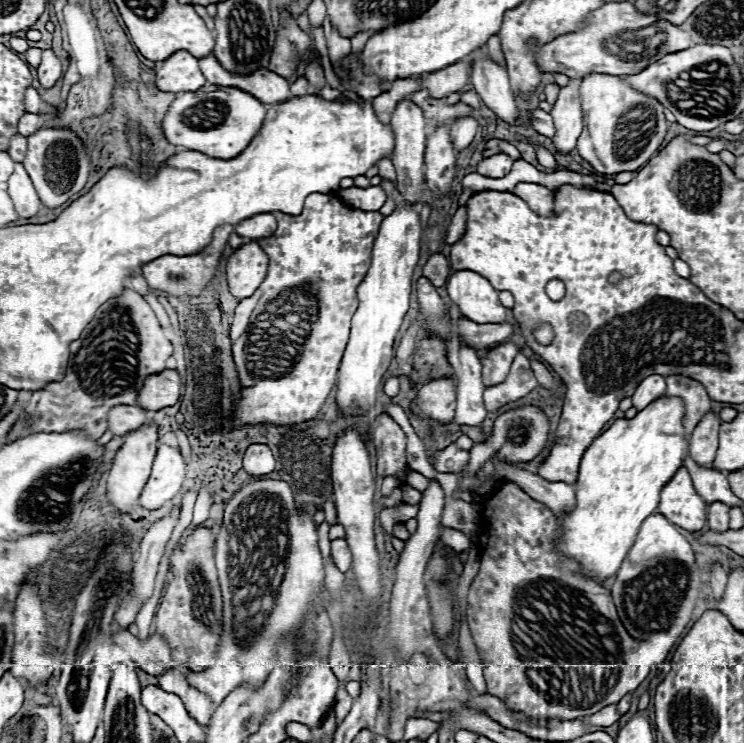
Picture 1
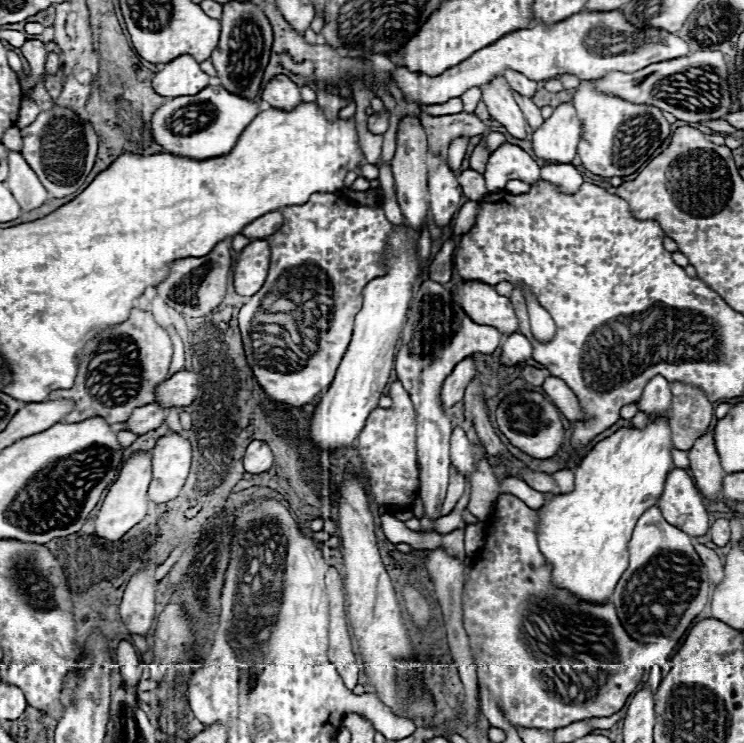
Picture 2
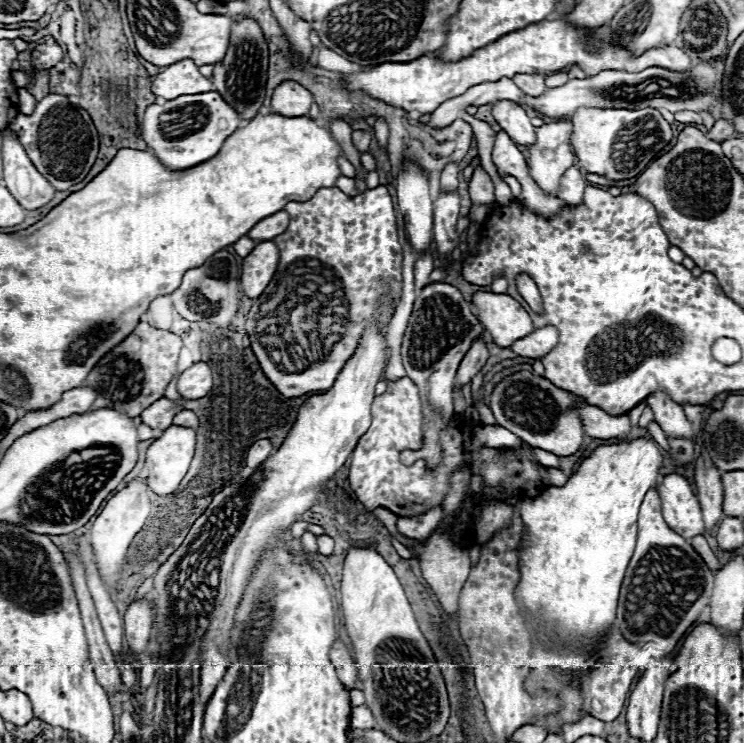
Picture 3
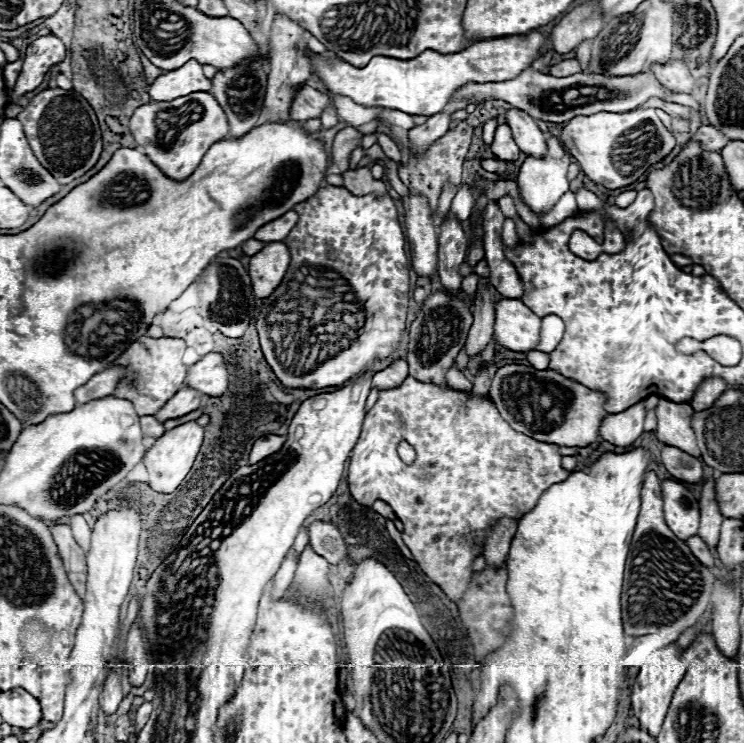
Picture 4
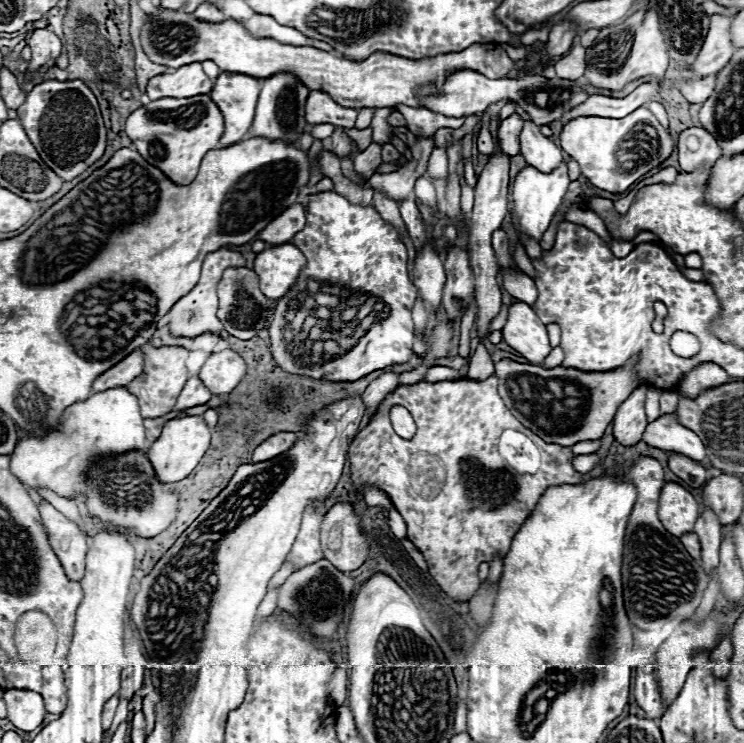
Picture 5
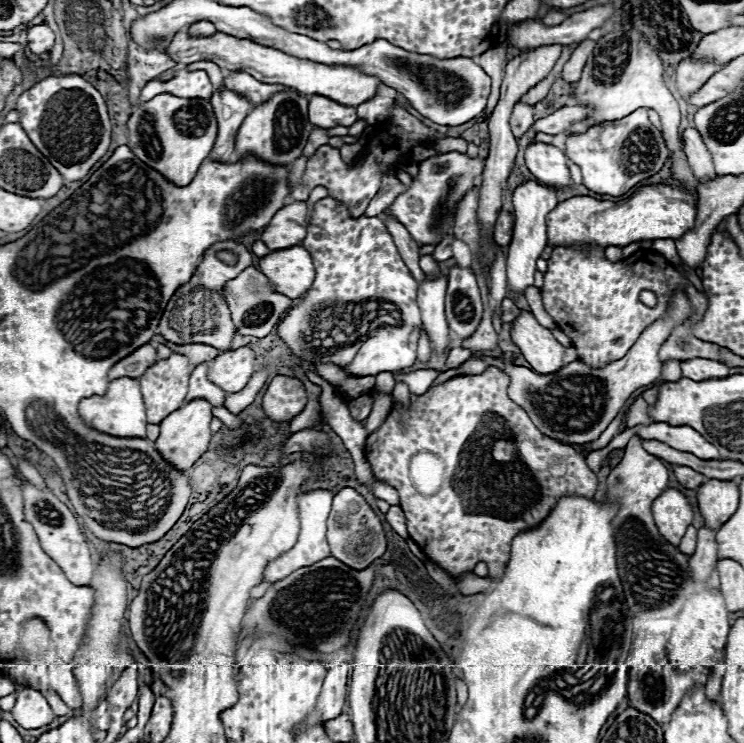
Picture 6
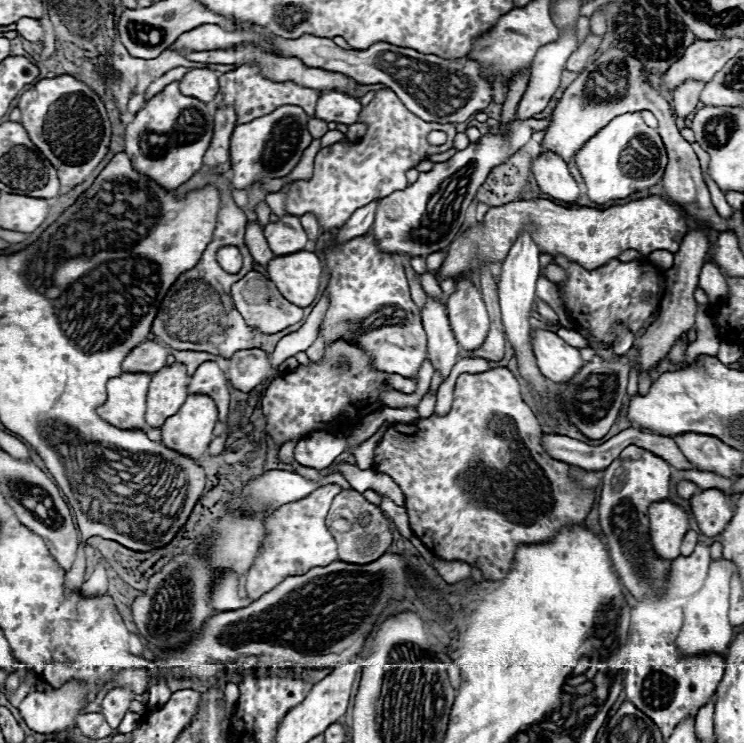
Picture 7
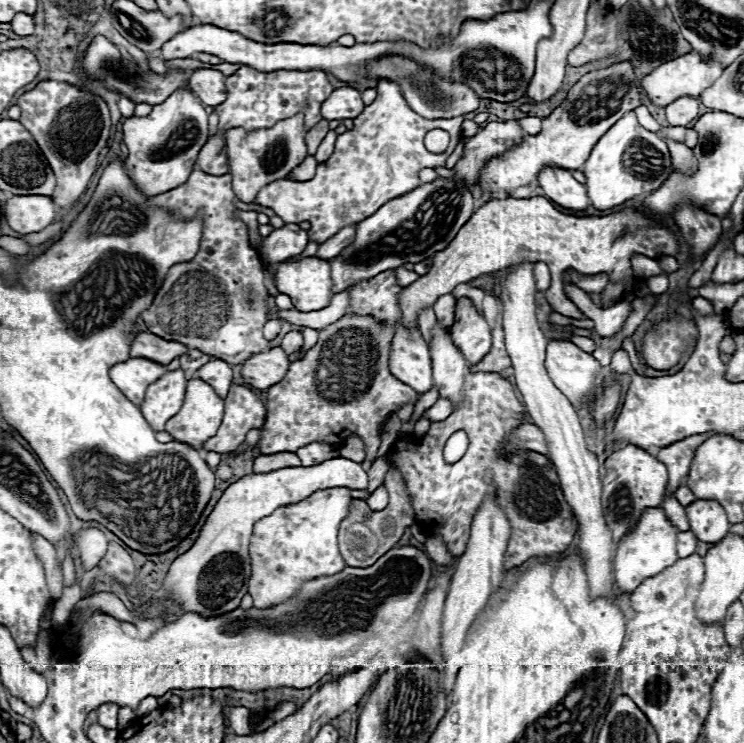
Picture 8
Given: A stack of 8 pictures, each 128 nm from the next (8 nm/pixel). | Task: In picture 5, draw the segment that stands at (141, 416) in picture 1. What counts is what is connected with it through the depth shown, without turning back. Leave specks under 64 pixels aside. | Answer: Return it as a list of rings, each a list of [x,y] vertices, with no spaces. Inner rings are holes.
[[[192,376],[192,378],[186,382],[184,390],[180,392],[174,410],[186,410],[186,408],[192,408],[192,406],[206,404],[210,398],[212,398],[212,392],[200,382],[198,376]]]

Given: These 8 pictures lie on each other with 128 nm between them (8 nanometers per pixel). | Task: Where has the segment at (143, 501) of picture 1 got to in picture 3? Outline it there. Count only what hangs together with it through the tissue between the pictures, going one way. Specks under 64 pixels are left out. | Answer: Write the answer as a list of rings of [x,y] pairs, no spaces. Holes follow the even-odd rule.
[[[174,424],[152,442],[146,454],[148,486],[152,492],[160,496],[176,492],[194,456],[194,446],[196,430]]]

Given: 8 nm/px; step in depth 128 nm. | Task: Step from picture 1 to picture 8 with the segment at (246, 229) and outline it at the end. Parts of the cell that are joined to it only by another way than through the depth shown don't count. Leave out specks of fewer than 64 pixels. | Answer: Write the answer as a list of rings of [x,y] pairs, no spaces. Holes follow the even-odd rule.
[[[284,224],[282,228],[268,234],[262,242],[262,254],[270,264],[284,262],[298,256],[308,244],[308,232],[298,224]]]

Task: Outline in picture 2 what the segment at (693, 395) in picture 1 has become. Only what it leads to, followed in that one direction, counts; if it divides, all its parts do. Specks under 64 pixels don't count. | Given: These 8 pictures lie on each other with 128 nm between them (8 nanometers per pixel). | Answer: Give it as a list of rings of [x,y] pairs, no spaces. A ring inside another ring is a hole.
[[[680,382],[672,384],[672,412],[670,412],[670,428],[672,428],[672,444],[678,450],[690,450],[696,442],[696,438],[700,438],[700,434],[704,434],[704,430],[708,430],[710,422],[714,416],[714,406],[706,400],[706,394],[700,388],[694,386],[686,386]]]

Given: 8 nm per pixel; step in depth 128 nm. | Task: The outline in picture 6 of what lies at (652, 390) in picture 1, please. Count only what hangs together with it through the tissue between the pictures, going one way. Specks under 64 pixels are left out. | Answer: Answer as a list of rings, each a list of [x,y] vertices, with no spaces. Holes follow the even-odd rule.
[[[654,422],[648,426],[634,426],[634,428],[626,428],[624,432],[620,432],[604,450],[594,450],[586,456],[586,462],[590,464],[590,468],[594,472],[598,472],[598,466],[602,462],[602,458],[612,450],[612,448],[624,448],[630,440],[630,436],[640,436],[644,440],[660,440],[672,448],[678,448],[682,452],[690,452],[700,460],[722,460],[720,452],[716,450],[716,446],[712,446],[708,440],[704,440],[696,430],[692,430],[690,426],[670,426],[666,422]]]

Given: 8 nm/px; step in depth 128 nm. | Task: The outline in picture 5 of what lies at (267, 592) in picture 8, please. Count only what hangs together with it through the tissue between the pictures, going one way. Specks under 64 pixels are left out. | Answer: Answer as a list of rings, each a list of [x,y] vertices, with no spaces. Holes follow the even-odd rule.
[[[312,504],[304,510],[298,538],[288,554],[288,560],[292,562],[294,570],[324,558],[324,554],[320,550],[320,522],[322,522],[322,518],[324,518],[324,512],[318,512],[316,506],[312,506]]]

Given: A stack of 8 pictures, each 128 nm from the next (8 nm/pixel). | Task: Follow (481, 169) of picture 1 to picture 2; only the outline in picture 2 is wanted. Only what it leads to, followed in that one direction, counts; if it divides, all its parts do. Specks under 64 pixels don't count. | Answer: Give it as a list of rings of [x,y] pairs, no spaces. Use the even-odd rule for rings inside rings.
[[[504,142],[490,154],[484,178],[488,192],[504,190],[508,180],[522,180],[532,186],[540,180],[540,166],[520,146]]]

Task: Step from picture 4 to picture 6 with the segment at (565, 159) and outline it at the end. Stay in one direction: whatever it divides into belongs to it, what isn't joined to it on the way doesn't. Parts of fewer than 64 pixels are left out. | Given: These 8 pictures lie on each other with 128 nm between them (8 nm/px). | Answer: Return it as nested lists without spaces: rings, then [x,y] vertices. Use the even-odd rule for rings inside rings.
[[[524,182],[520,184],[514,194],[514,214],[516,214],[516,224],[514,224],[514,236],[508,246],[508,298],[520,298],[524,296],[526,288],[534,284],[534,272],[536,272],[536,260],[540,258],[542,250],[546,248],[546,214],[556,208],[558,192],[550,186],[544,186],[540,182]]]

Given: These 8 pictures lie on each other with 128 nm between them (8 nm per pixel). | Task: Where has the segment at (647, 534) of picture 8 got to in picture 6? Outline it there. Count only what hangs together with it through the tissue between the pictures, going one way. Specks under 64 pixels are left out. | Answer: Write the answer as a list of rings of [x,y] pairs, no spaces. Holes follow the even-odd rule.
[[[674,488],[664,490],[664,494],[660,494],[660,498],[652,504],[652,514],[666,542],[678,546],[686,528],[692,524],[692,508],[686,496]]]

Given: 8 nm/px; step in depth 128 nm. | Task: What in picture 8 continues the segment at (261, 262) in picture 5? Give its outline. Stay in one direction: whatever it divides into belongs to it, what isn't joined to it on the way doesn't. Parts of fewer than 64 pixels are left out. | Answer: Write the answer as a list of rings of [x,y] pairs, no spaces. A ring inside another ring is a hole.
[[[318,258],[282,262],[276,270],[276,288],[288,294],[300,312],[324,310],[332,302],[330,264]]]

